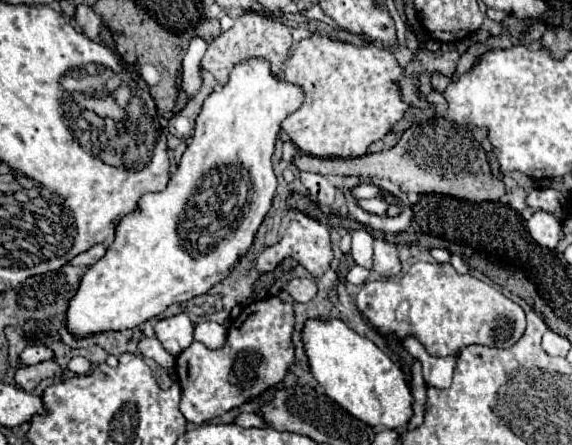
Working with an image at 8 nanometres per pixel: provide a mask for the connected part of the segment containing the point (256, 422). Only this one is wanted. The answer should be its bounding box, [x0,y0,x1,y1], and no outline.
[235,412,267,428]

